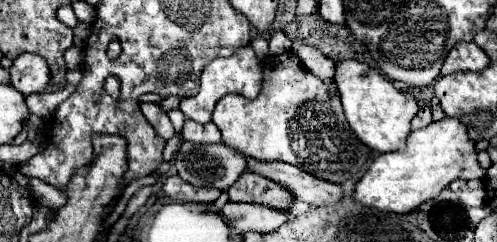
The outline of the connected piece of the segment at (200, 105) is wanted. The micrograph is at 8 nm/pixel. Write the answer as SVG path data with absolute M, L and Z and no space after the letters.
M244 46L244 48L236 50L230 58L212 60L204 68L204 72L200 76L200 82L202 82L200 92L192 98L184 98L180 102L180 110L184 112L186 118L190 118L194 122L200 122L200 124L206 124L206 122L210 122L214 106L222 96L232 92L232 94L240 94L244 98L256 98L260 94L260 90L262 90L262 62L254 54L252 46Z

